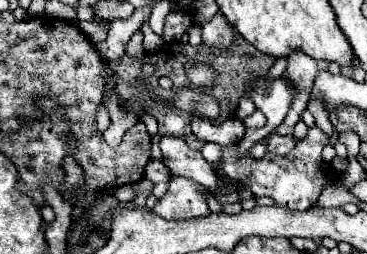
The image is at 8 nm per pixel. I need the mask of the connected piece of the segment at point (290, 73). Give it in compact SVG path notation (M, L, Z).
M292 52L288 56L288 68L282 74L282 78L288 80L288 84L294 90L294 96L292 96L290 112L286 114L284 122L276 128L278 134L290 136L294 132L294 126L302 118L302 112L306 110L306 104L310 100L314 80L316 80L318 72L322 72L322 70L328 70L328 66L320 66L318 60L312 60L310 56L304 56L302 52Z

